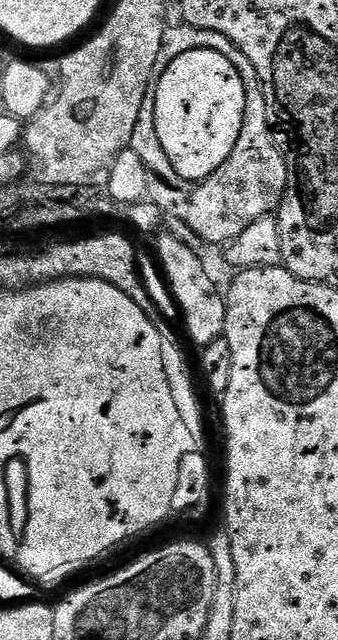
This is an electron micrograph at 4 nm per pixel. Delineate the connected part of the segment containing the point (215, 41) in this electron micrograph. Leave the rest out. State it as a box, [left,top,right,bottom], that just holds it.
[147,21,290,248]

